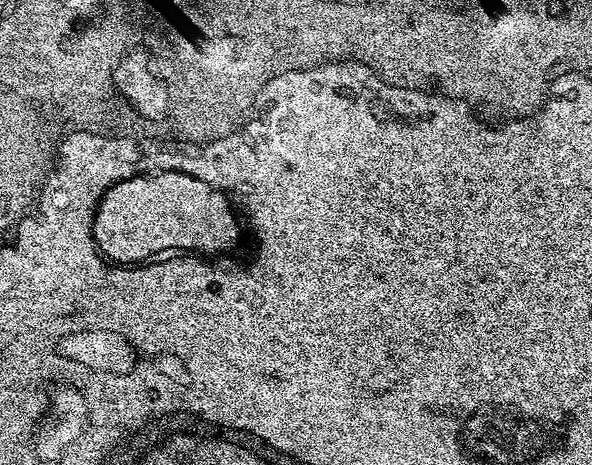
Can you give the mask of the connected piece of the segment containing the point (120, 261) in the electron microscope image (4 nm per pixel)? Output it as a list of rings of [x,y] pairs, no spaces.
[[[156,170],[156,171],[153,171],[153,172],[152,172],[152,173],[151,173],[151,174],[145,174],[145,175],[143,175],[143,176],[131,176],[131,177],[130,177],[130,178],[126,178],[126,179],[125,179],[125,180],[119,180],[119,181],[118,181],[118,183],[116,183],[116,184],[112,184],[112,185],[111,185],[111,186],[109,186],[109,187],[108,187],[108,189],[107,189],[107,190],[106,190],[106,194],[105,194],[105,195],[104,195],[104,197],[103,197],[103,198],[102,198],[102,199],[100,199],[100,204],[99,204],[99,205],[98,205],[98,206],[97,206],[97,207],[96,207],[96,217],[94,217],[94,218],[93,218],[93,219],[92,219],[92,237],[93,237],[93,238],[94,238],[94,242],[95,242],[95,243],[96,243],[96,247],[97,247],[97,249],[98,249],[98,251],[99,251],[99,253],[100,253],[100,255],[101,255],[101,256],[103,256],[103,257],[105,257],[105,258],[107,258],[107,259],[108,259],[108,260],[109,260],[109,261],[111,261],[111,263],[113,263],[113,264],[115,264],[115,265],[117,265],[117,266],[143,266],[143,265],[145,265],[145,264],[147,264],[147,263],[149,263],[149,262],[152,262],[152,261],[155,261],[155,260],[156,260],[156,259],[157,259],[157,257],[159,257],[159,256],[160,256],[160,255],[161,255],[161,254],[195,254],[195,255],[197,255],[197,256],[199,256],[199,257],[201,257],[201,258],[216,258],[216,257],[219,257],[219,256],[216,256],[216,255],[218,255],[218,254],[219,254],[219,252],[228,252],[228,251],[230,251],[230,250],[231,250],[231,248],[232,248],[232,247],[234,247],[234,246],[235,246],[235,244],[236,244],[236,243],[238,243],[238,242],[239,242],[239,240],[240,240],[240,224],[241,224],[241,228],[242,228],[242,220],[241,220],[241,217],[240,217],[240,216],[239,216],[239,215],[238,215],[238,212],[237,212],[237,209],[236,209],[236,208],[235,208],[235,207],[234,207],[234,204],[233,204],[233,201],[232,201],[232,200],[231,200],[231,199],[229,199],[229,197],[228,197],[228,196],[227,196],[227,195],[225,195],[225,193],[223,193],[223,192],[221,192],[221,191],[220,191],[220,189],[219,189],[219,188],[215,188],[215,187],[214,187],[214,186],[210,186],[210,185],[209,185],[209,184],[207,184],[207,183],[206,183],[206,182],[202,182],[202,181],[201,181],[201,180],[199,180],[199,179],[198,179],[198,178],[194,178],[194,177],[193,177],[193,176],[191,176],[191,175],[190,175],[190,174],[186,174],[186,173],[185,173],[185,172],[162,172],[162,171],[159,171],[159,170]]]

